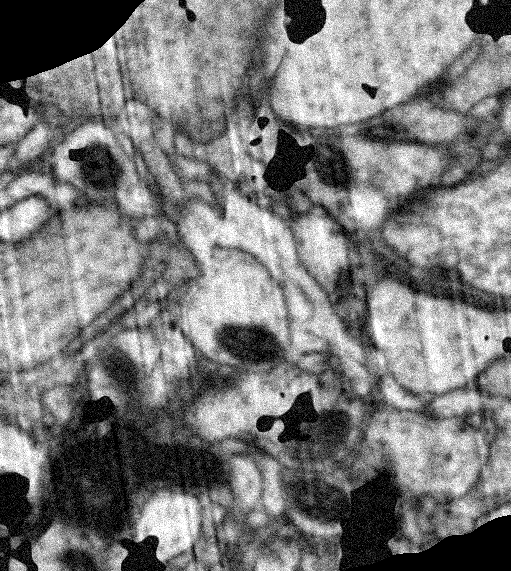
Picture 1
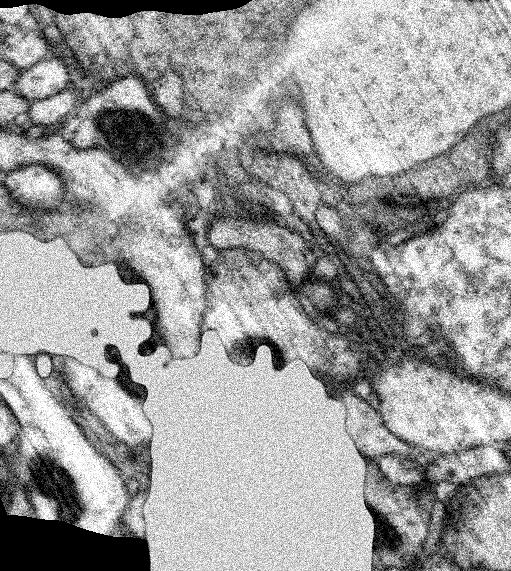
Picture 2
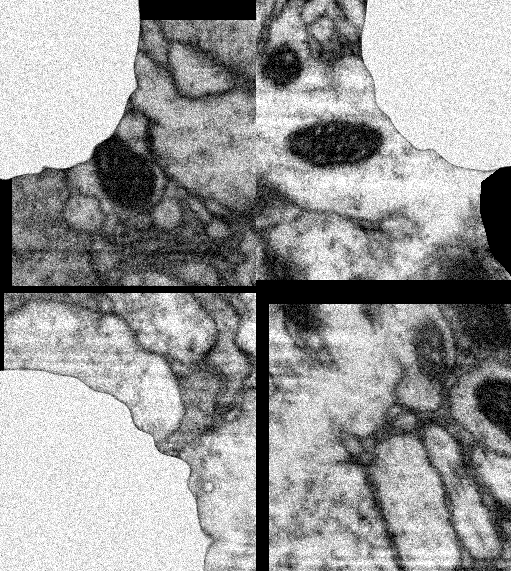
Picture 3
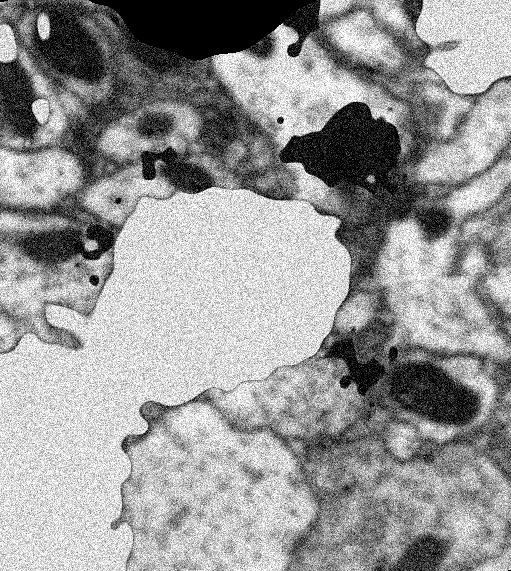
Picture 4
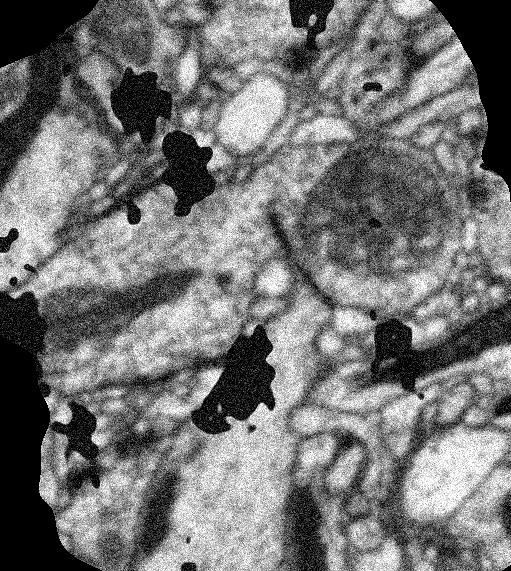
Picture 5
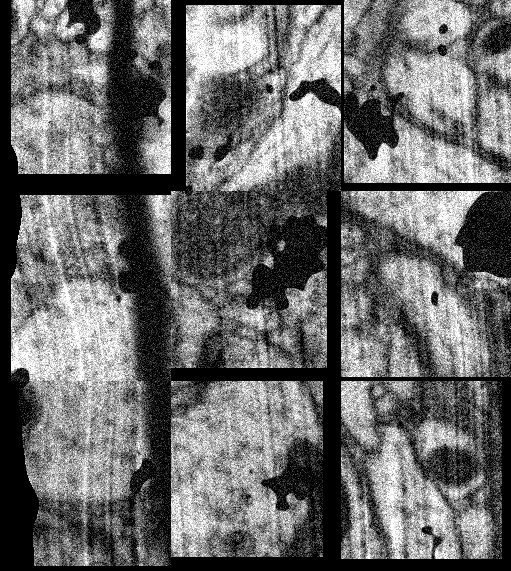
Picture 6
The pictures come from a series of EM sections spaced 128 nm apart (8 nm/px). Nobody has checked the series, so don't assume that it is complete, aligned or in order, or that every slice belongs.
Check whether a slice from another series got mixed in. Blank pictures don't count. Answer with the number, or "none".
5

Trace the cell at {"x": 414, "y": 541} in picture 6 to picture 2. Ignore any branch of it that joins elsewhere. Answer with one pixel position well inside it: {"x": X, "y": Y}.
{"x": 430, "y": 408}

